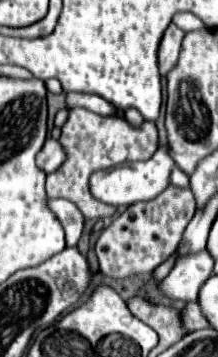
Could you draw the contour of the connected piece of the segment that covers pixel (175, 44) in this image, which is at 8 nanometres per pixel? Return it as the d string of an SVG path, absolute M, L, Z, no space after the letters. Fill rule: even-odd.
M171 22L167 32L163 34L163 40L159 46L159 72L161 72L161 76L167 76L171 72L171 68L177 66L183 38L185 38L185 32Z

